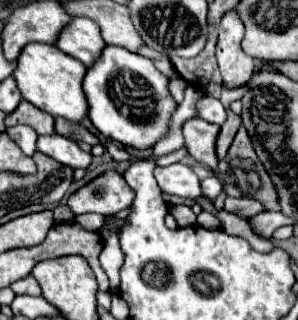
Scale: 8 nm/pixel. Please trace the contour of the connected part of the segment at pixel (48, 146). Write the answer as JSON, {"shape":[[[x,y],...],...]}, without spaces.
{"shape":[[[44,134],[44,136],[38,136],[36,146],[42,154],[70,168],[88,168],[88,164],[92,162],[92,154],[80,150],[80,146],[72,138],[66,138],[66,136]]]}

